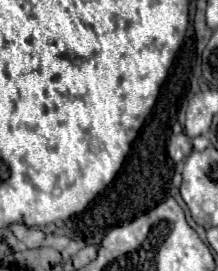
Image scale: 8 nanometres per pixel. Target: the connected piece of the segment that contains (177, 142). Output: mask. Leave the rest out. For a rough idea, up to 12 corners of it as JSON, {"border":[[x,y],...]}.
{"border":[[174,134],[168,140],[168,156],[174,164],[192,150],[186,134]]}

